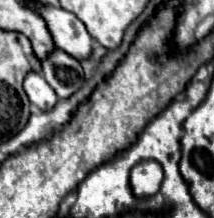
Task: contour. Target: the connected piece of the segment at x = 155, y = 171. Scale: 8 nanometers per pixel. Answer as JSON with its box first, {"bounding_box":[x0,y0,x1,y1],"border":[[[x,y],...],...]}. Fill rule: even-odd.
{"bounding_box":[131,160,163,196],"border":[[[147,160],[131,170],[131,186],[135,196],[153,196],[163,180],[163,170],[157,162]]]}

